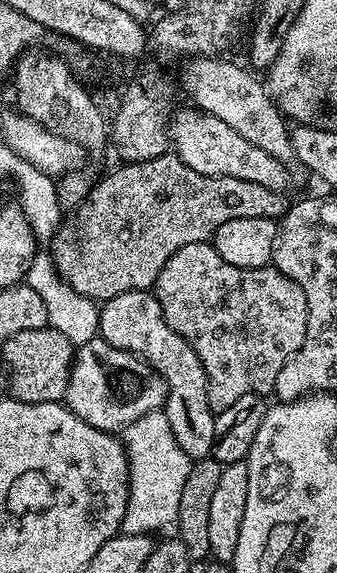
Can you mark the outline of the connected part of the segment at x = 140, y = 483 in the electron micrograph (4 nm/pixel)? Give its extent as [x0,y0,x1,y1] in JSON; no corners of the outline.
[121,411,192,535]

